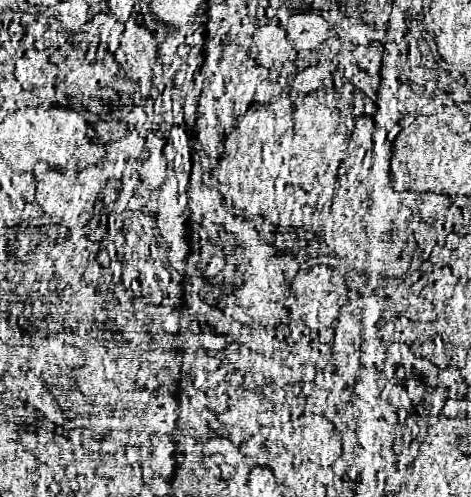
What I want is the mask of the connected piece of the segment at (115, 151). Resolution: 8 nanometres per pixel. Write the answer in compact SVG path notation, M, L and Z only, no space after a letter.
M128 128L124 132L124 138L110 142L106 146L106 158L108 160L122 160L122 158L130 158L130 156L138 156L144 148L144 138L134 130Z

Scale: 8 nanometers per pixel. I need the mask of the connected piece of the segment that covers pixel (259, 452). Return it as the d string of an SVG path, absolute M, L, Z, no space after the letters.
M300 414L296 418L290 418L284 424L276 426L260 426L256 434L252 434L250 440L240 444L240 450L252 458L254 462L260 462L262 466L268 466L278 480L282 480L292 466L310 460L318 466L330 468L336 460L340 460L342 454L342 436L338 434L334 422L326 416L314 416L314 414Z

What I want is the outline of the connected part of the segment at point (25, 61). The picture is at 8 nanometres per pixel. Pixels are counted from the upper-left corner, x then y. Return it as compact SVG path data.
M30 48L24 54L16 56L14 78L24 90L48 84L54 78L54 66L48 64L48 54L44 50Z

